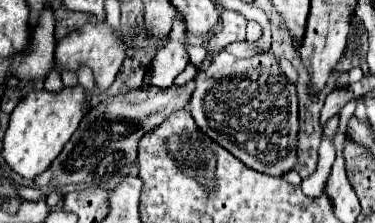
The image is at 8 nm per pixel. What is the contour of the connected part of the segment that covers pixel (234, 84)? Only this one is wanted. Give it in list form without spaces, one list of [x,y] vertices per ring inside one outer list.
[[[269,50],[265,56],[241,60],[221,52],[207,70],[195,74],[195,90],[189,98],[189,110],[197,126],[257,172],[281,176],[293,170],[299,136],[297,92],[295,84],[279,68],[275,54]]]

